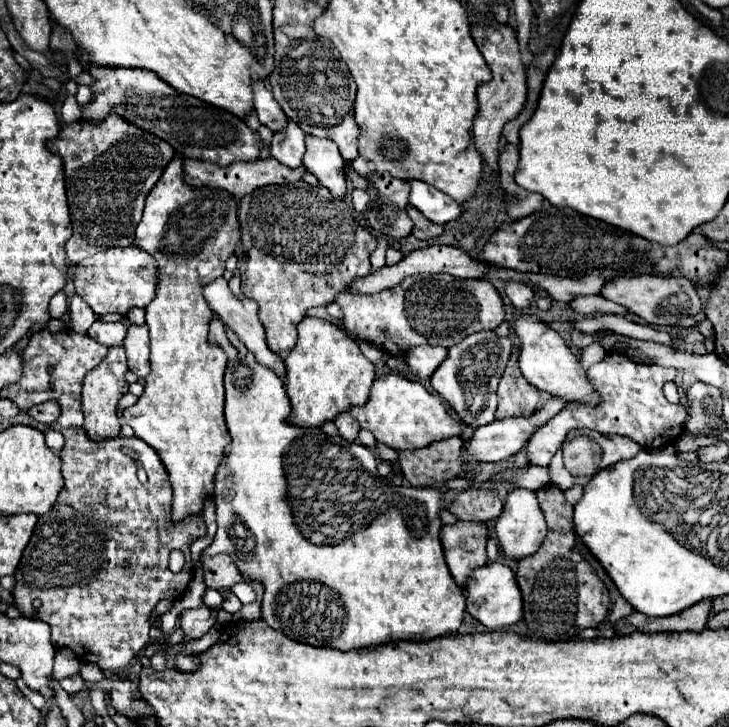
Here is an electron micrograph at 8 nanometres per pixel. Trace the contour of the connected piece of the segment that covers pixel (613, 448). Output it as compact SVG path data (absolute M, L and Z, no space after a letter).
M575 430L575 434L583 434L583 436L589 436L593 440L597 440L597 444L601 446L603 450L603 460L601 460L601 468L605 466L611 466L615 462L621 462L621 460L627 460L627 458L633 458L641 452L641 446L629 438L623 438L623 436L605 436L601 432L595 432L595 430Z

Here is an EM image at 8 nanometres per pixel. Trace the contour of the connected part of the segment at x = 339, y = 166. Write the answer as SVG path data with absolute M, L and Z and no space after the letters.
M305 136L307 152L303 156L303 166L319 178L319 184L329 188L329 192L343 200L345 196L345 160L333 140Z

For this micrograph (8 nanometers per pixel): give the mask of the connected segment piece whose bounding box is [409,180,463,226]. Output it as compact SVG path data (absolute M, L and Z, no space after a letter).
M413 180L411 182L411 192L409 192L409 204L419 208L425 218L433 220L435 224L449 224L457 220L463 214L461 204L457 204L451 196L439 192L437 188Z

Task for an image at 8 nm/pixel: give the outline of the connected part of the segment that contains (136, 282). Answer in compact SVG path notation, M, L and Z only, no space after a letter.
M135 244L127 248L109 248L105 252L99 252L77 264L75 272L75 290L97 316L105 316L109 312L125 316L127 310L133 306L145 308L155 298L157 284L159 276L155 258Z

